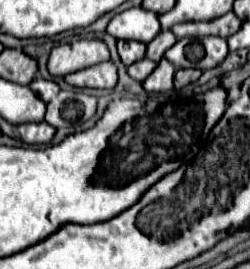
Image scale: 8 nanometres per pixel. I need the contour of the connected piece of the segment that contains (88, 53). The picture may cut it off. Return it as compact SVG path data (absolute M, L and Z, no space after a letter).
M79 39L51 51L49 71L51 75L67 75L101 61L109 61L107 45L101 39Z

